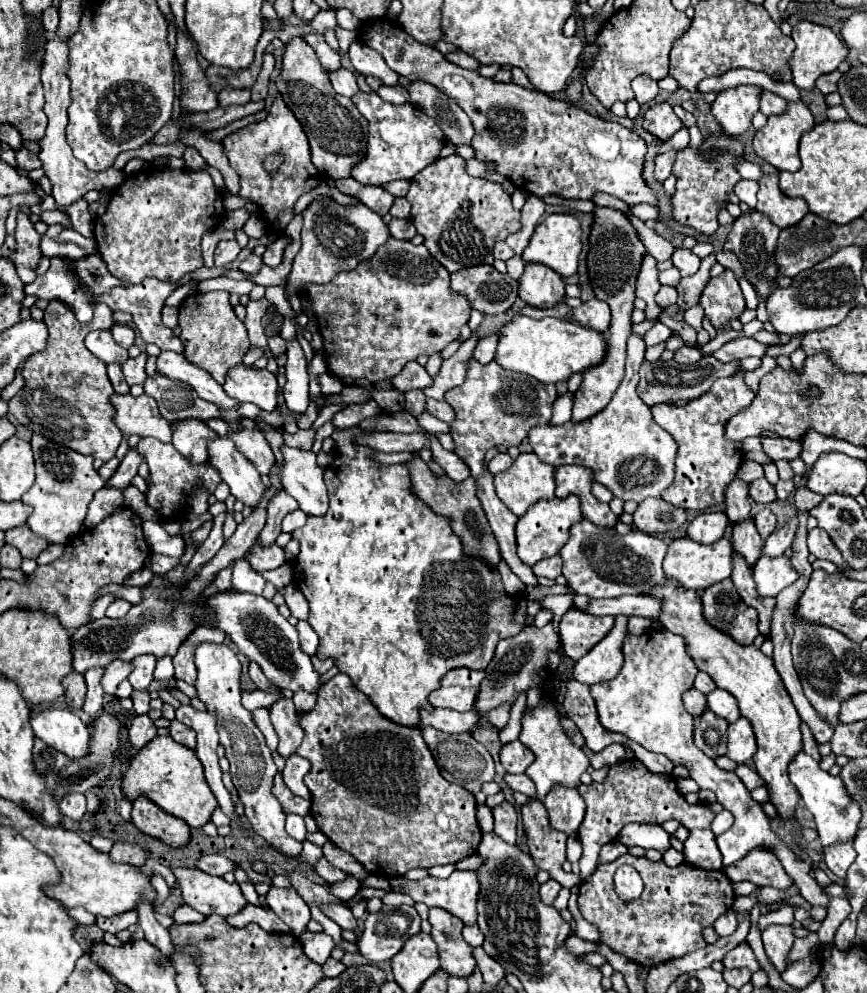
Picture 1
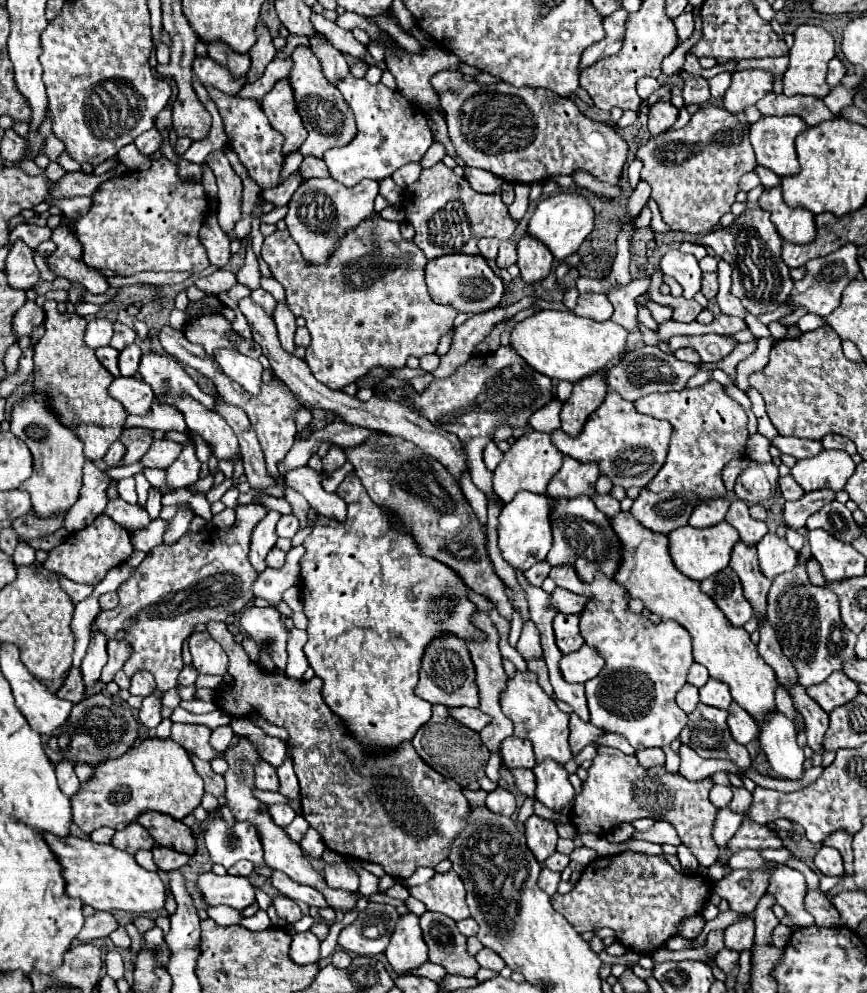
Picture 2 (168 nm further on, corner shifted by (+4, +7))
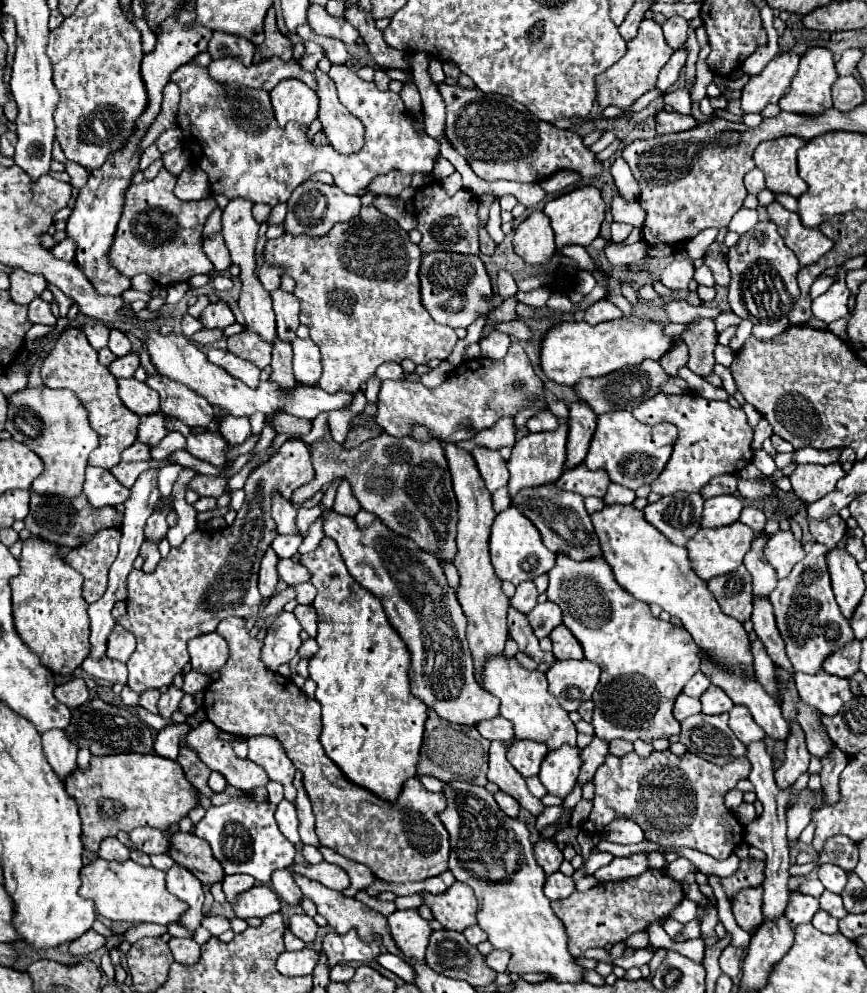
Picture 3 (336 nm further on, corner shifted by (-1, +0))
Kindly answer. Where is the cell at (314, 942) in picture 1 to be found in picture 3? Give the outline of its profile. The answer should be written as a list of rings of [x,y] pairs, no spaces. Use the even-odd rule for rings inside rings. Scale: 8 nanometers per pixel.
[[[304,947],[302,951],[294,951],[294,953],[284,951],[276,961],[276,969],[286,977],[312,975],[316,963],[318,963],[318,953],[314,949]]]

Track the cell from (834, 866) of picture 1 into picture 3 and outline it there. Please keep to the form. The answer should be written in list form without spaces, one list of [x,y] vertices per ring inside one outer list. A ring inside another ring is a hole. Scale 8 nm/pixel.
[[[820,865],[818,879],[832,893],[840,893],[842,887],[846,887],[846,871],[842,871],[838,865]]]

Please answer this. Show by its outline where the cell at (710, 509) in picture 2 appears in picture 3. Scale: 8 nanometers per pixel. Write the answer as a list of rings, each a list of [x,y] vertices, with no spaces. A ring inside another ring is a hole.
[[[736,495],[710,497],[710,499],[704,501],[702,527],[724,527],[724,525],[730,525],[730,523],[738,521],[742,509],[744,509],[744,503]]]

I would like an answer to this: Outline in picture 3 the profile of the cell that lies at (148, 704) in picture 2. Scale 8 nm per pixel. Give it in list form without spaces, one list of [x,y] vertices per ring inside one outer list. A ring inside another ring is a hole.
[[[170,685],[170,687],[168,687],[168,691],[166,691],[166,693],[162,693],[162,697],[160,697],[160,701],[158,701],[160,715],[162,715],[162,717],[170,717],[170,715],[178,709],[178,703],[180,703],[182,695],[184,695],[184,693],[182,693],[178,687]]]

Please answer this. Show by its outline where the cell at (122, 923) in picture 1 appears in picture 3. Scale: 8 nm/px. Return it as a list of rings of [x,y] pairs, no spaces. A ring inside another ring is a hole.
[[[90,929],[82,937],[78,937],[78,939],[74,939],[70,943],[70,953],[84,957],[84,955],[88,955],[88,953],[104,947],[104,943],[106,943],[106,937],[102,937],[100,933],[96,933],[96,931]]]

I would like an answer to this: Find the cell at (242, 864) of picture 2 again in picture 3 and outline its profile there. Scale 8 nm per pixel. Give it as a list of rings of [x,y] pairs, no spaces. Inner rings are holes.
[[[226,875],[224,881],[222,881],[222,889],[224,889],[224,895],[226,895],[226,901],[230,905],[236,903],[238,895],[248,891],[250,887],[254,887],[254,879],[248,877],[248,875]]]

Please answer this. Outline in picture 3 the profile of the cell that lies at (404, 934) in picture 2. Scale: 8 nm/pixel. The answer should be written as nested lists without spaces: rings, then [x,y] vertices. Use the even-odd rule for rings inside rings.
[[[418,909],[394,911],[388,915],[390,933],[398,945],[398,949],[414,959],[424,959],[424,951],[428,947],[432,927],[426,919],[420,917]]]

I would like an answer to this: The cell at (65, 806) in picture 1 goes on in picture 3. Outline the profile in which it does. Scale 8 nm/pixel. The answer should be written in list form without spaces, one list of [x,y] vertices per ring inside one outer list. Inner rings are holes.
[[[62,729],[46,731],[42,735],[42,747],[44,747],[46,759],[48,759],[50,767],[56,771],[56,775],[60,779],[68,777],[68,773],[72,773],[72,767],[76,767],[78,745],[70,743],[70,737],[66,735],[66,731],[62,731]]]

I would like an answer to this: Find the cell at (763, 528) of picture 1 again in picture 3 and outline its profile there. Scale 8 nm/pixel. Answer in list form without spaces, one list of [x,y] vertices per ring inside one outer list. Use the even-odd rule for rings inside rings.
[[[746,505],[746,507],[742,509],[740,521],[746,523],[748,527],[756,529],[756,531],[762,531],[762,529],[764,529],[764,523],[766,523],[766,517],[764,517],[764,513],[762,513],[760,509],[756,509],[756,507],[752,507],[752,505]]]

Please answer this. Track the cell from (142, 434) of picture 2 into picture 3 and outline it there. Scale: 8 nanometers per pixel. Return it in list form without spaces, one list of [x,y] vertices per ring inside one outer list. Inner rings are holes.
[[[156,411],[154,415],[144,415],[140,417],[140,425],[138,425],[138,441],[148,443],[148,445],[158,445],[160,439],[168,433],[166,429],[166,415],[162,415],[162,411]]]

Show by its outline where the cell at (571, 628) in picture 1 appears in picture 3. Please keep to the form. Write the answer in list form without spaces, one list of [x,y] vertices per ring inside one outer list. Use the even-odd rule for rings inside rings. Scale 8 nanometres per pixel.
[[[564,625],[554,627],[554,631],[550,633],[550,639],[554,645],[552,653],[556,659],[584,659],[582,647],[574,639],[574,635],[568,631],[568,627],[564,627]]]

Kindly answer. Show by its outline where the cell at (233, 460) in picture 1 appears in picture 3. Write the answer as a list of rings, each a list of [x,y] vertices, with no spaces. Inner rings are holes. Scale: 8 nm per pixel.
[[[148,375],[144,383],[160,393],[160,411],[164,415],[178,417],[188,427],[206,427],[210,433],[218,433],[212,405],[206,403],[202,395],[190,391],[184,383],[162,375]]]

